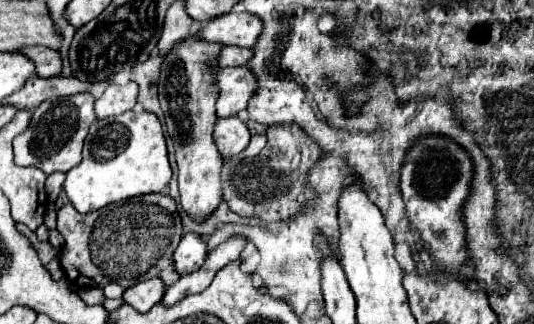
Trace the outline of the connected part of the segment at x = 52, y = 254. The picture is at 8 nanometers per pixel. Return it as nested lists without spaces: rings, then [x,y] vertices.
[[[27,229],[27,237],[31,239],[31,245],[35,247],[35,251],[37,251],[37,255],[39,255],[39,259],[41,259],[43,265],[47,265],[51,259],[55,259],[55,257],[59,255],[59,251],[57,251],[51,243],[41,243],[41,241],[35,237],[35,233],[29,231],[29,229]]]

